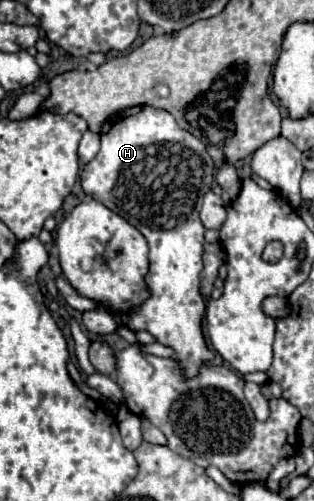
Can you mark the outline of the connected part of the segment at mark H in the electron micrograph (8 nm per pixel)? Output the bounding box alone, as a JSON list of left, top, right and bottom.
[82,105,214,377]

